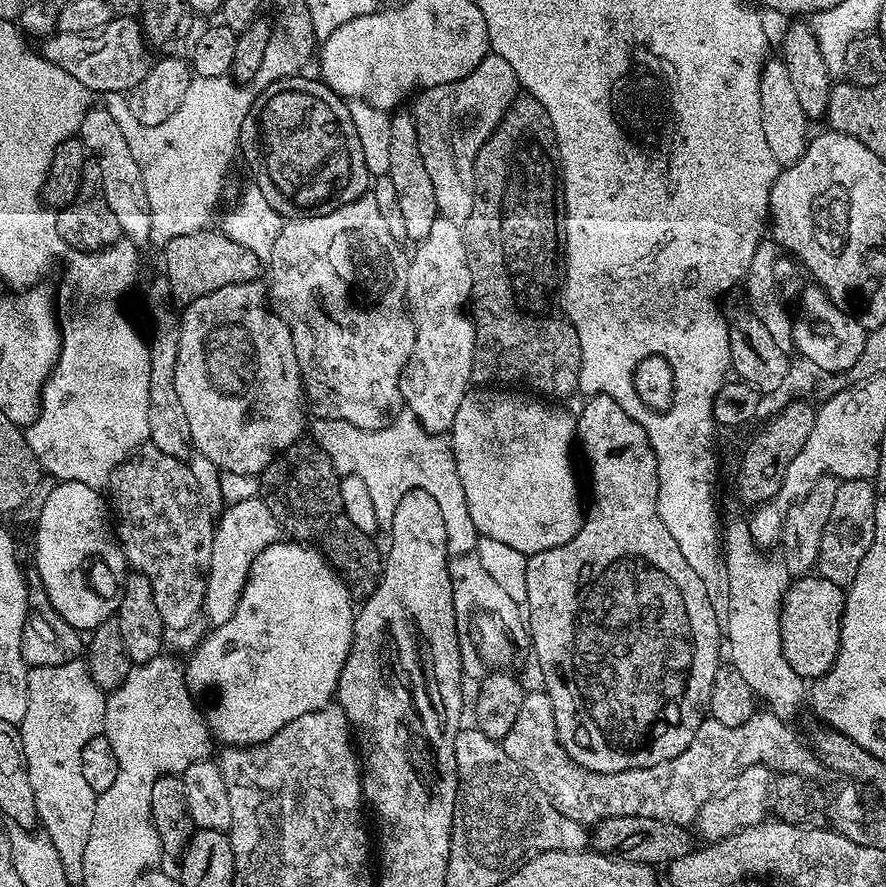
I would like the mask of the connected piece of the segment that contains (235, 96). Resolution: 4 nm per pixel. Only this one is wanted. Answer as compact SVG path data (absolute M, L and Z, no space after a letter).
M193 75L186 95L182 98L182 106L161 122L159 126L142 126L134 114L130 114L128 97L122 92L109 92L106 96L106 107L114 122L118 122L122 134L128 136L127 144L130 151L136 152L136 156L144 156L144 173L142 182L146 186L146 198L150 202L150 208L156 208L156 220L160 220L160 208L168 208L168 204L180 204L180 212L188 212L188 216L180 216L180 224L176 224L176 232L184 234L184 228L188 228L188 234L205 231L216 212L216 203L224 192L224 179L228 176L228 167L232 159L237 159L238 145L242 122L250 110L254 99L254 92L247 83L233 80L231 75L219 76L218 78L206 78L205 76Z

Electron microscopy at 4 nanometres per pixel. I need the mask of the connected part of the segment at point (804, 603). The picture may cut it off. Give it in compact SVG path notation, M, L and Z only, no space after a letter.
M809 574L793 579L787 585L784 602L780 605L780 629L782 630L782 654L790 662L790 670L805 682L814 682L824 676L834 666L834 658L840 649L840 623L844 613L845 589L819 574Z

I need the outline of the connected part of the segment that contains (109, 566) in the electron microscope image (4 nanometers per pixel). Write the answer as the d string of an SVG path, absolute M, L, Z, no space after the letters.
M61 480L48 492L44 505L40 508L40 517L36 520L36 560L34 567L41 575L42 585L54 610L79 630L97 628L102 622L113 619L120 607L120 593L124 587L126 561L116 538L110 508L105 497L99 491L82 482Z

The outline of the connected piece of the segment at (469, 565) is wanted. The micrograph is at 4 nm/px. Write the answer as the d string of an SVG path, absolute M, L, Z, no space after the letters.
M474 552L456 555L448 563L448 573L451 578L452 605L455 608L456 632L459 640L460 668L465 679L472 679L478 682L486 674L486 665L480 656L479 647L476 643L475 635L470 632L472 624L472 614L474 612L484 612L491 614L503 625L509 637L518 643L527 641L527 623L522 606L501 589L499 584L482 568L480 560Z

